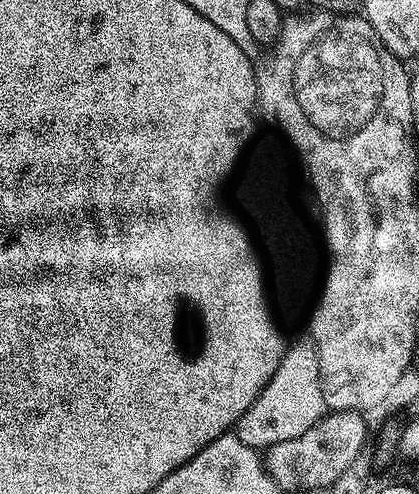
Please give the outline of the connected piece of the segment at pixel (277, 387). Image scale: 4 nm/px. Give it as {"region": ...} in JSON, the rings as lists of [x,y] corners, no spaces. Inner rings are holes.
{"region":[[[293,347],[293,351],[289,351],[289,359],[283,360],[281,368],[275,369],[271,381],[267,381],[259,397],[251,401],[251,409],[239,417],[235,433],[243,445],[268,449],[281,441],[303,437],[303,433],[307,433],[307,429],[311,429],[311,425],[315,425],[326,414],[317,348]]]}

